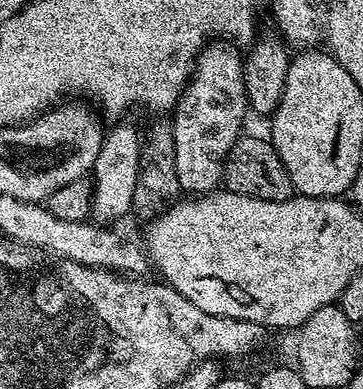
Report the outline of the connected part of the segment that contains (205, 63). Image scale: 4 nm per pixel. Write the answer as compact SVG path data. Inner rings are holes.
M216 38L204 44L195 57L191 76L174 106L175 120L170 121L170 126L173 130L173 146L177 160L177 182L184 193L202 194L216 191L220 187L223 163L227 160L229 150L238 142L244 131L243 119L249 115L249 107L243 77L244 57L238 51L240 52L240 49L230 40Z

